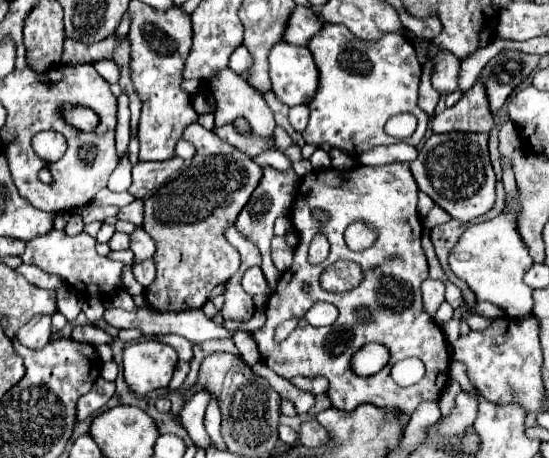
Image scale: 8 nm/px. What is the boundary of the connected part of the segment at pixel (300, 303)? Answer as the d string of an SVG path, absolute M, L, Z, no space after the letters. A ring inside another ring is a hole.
M395 162L385 166L355 166L349 172L329 168L321 172L311 172L305 178L301 178L291 212L291 222L299 236L299 244L295 248L295 260L291 268L283 272L275 292L269 296L265 310L267 324L255 332L255 342L263 362L279 376L287 380L299 374L323 376L329 380L327 396L335 410L353 412L361 402L371 402L387 412L399 410L401 412L399 420L403 428L409 424L411 414L421 402L437 400L443 394L447 382L447 340L443 330L437 328L431 316L425 312L421 298L421 284L423 280L427 280L429 270L427 270L425 252L421 248L423 222L417 214L417 192L419 188L405 162ZM313 210L325 212L329 216L327 222L321 224L313 216ZM353 220L367 222L379 234L377 242L363 252L349 250L343 238L345 228ZM317 232L329 238L331 252L321 264L313 266L307 260L307 250L311 238ZM337 260L353 260L361 264L365 274L363 282L357 288L343 294L331 294L319 286L321 272L329 264L335 264ZM315 302L331 302L339 308L339 318L333 326L317 328L305 320L307 310ZM359 306L371 308L373 312L371 322L361 324L355 318L353 312ZM291 318L297 320L297 328L285 340L277 342L275 330L285 320ZM369 342L387 346L391 352L391 364L387 364L375 376L363 378L351 370L351 358L361 346ZM411 356L419 358L425 364L425 376L417 384L409 388L401 388L391 378L391 366Z

